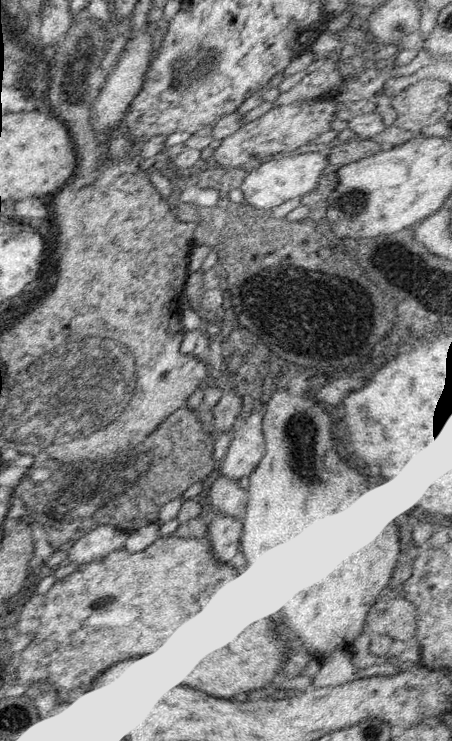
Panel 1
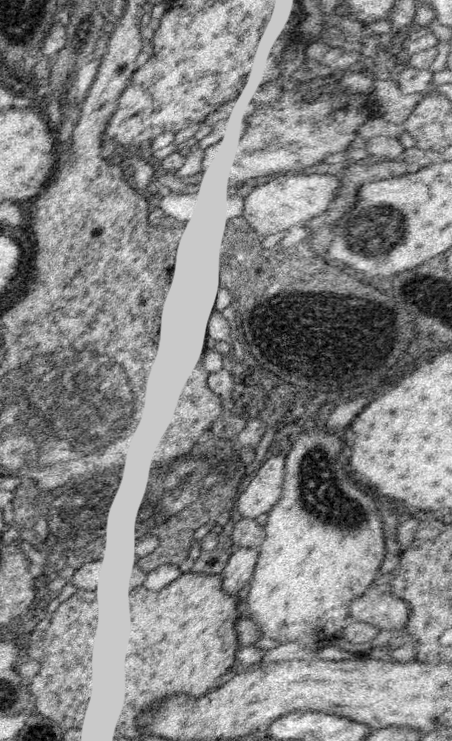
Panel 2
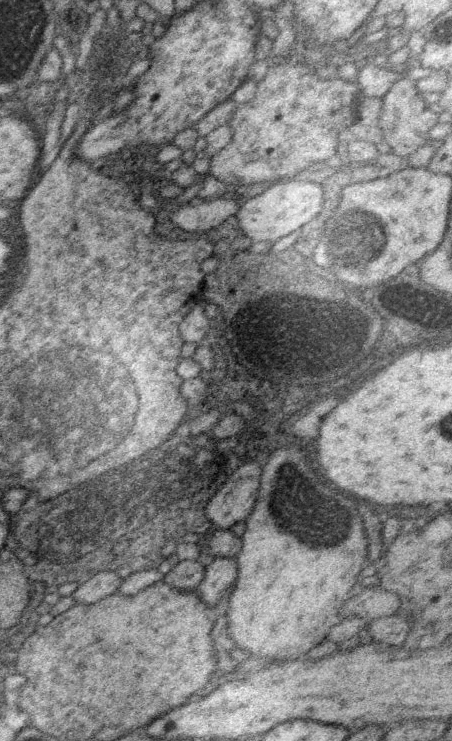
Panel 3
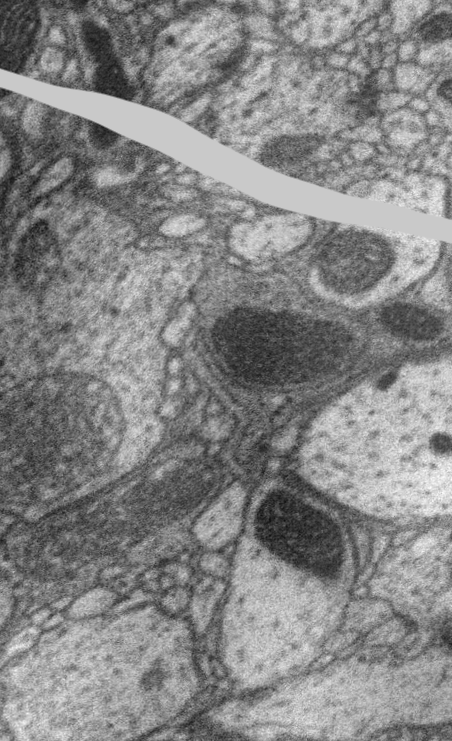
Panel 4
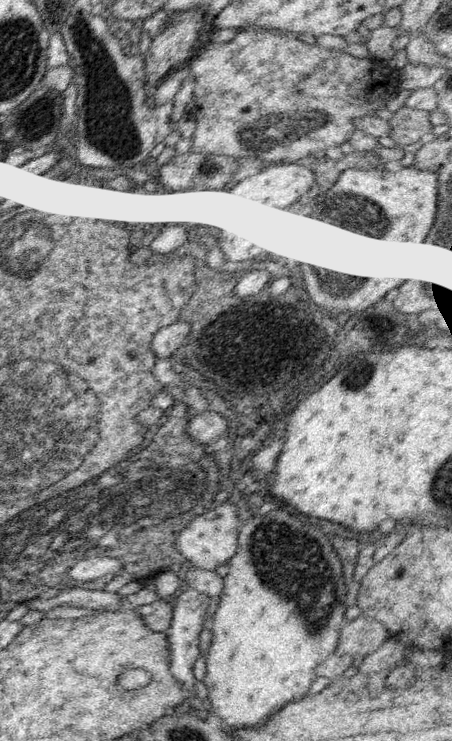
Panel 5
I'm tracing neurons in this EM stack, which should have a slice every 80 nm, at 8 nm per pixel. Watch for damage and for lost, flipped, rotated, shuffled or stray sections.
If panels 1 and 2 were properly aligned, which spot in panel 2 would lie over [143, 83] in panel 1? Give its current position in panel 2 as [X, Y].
[142, 79]

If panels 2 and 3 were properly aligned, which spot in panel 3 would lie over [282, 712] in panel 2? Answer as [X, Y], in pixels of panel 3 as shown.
[286, 716]

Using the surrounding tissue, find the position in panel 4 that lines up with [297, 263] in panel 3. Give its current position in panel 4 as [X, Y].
[300, 282]

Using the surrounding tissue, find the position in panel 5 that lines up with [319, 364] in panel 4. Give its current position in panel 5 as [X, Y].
[316, 361]

